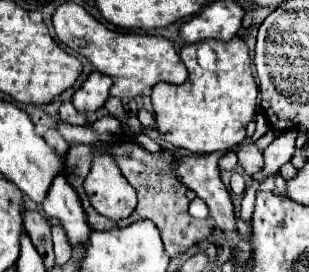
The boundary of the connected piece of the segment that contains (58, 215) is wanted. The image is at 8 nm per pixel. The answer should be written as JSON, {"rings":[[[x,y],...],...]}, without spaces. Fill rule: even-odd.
{"rings":[[[63,175],[53,179],[53,185],[51,185],[41,209],[47,215],[53,215],[55,219],[59,219],[71,247],[83,249],[85,243],[89,243],[91,227],[89,227],[85,211],[81,207],[79,195],[73,191],[73,187],[67,183],[67,179]]]}

